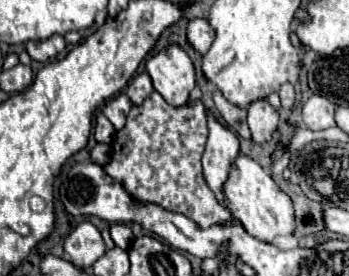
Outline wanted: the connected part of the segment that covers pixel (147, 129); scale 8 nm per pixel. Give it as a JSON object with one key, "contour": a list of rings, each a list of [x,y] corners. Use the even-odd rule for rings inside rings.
{"contour":[[[152,91],[142,105],[132,107],[126,125],[116,133],[104,171],[142,205],[154,203],[166,211],[182,213],[200,229],[230,225],[230,211],[216,199],[202,173],[200,159],[204,153],[206,135],[206,113],[198,99],[192,99],[182,107],[172,107],[160,93]]]}

